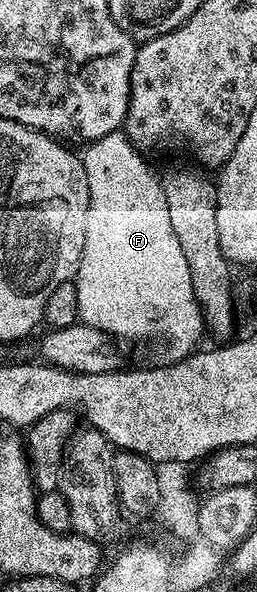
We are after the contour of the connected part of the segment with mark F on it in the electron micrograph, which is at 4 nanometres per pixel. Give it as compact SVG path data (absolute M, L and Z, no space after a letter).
M122 130L91 141L85 148L88 149L82 152L82 159L90 190L90 210L86 222L86 242L74 277L79 319L120 342L161 340L168 347L169 361L191 356L197 351L199 344L196 343L200 335L205 335L206 327L203 310L195 298L186 254L182 254L178 234L174 234L174 226L170 224L163 183L140 157L143 156L141 149L128 141L127 134Z

